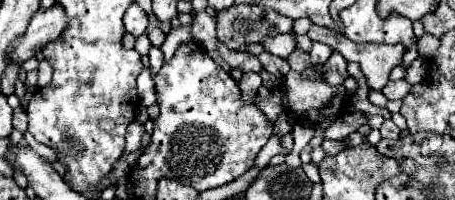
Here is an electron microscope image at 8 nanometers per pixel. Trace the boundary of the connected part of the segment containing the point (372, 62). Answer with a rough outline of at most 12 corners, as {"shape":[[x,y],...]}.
{"shape":[[328,27],[308,29],[312,41],[356,61],[368,87],[380,91],[402,63],[404,45],[352,43]]}

